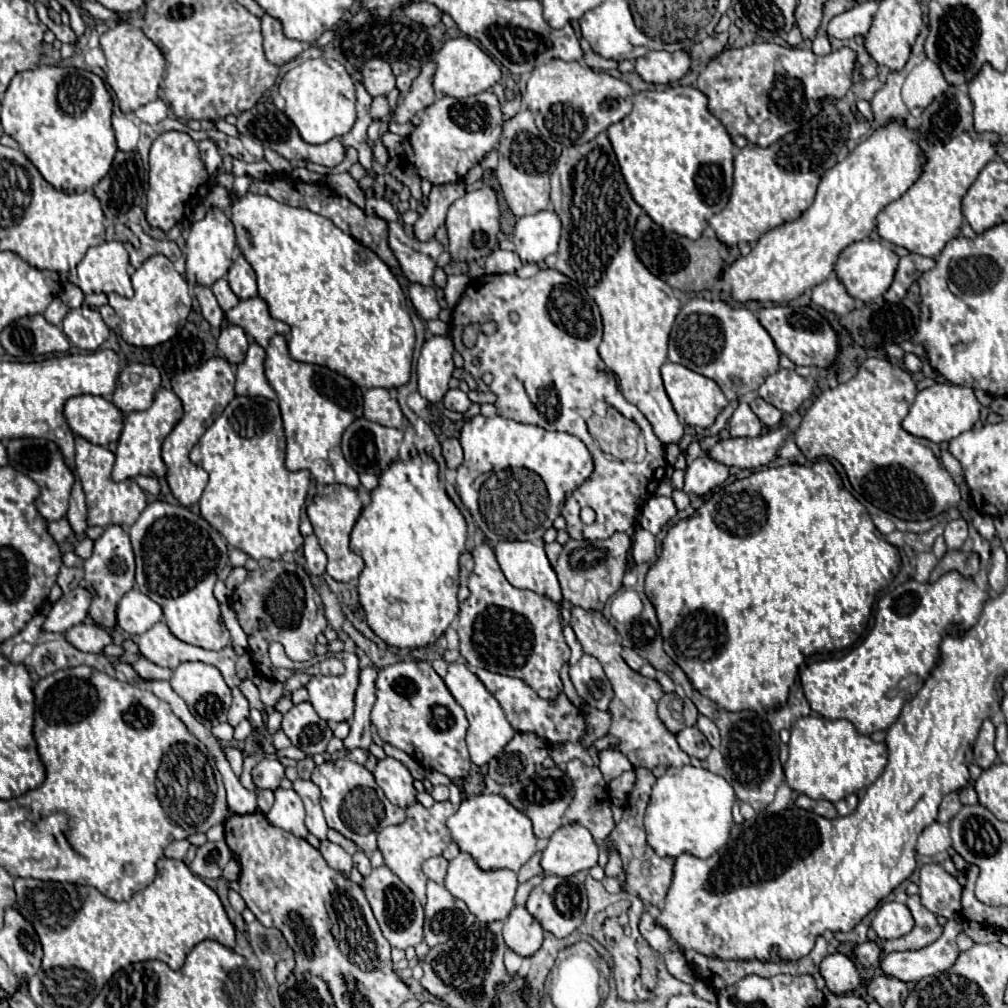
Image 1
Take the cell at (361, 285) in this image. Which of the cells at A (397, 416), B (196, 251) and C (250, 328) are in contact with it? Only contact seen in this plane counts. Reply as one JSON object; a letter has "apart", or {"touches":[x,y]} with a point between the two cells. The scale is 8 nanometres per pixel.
{"A":{"touches":[379,387]},"B":{"touches":[234,231]},"C":{"touches":[272,316]}}

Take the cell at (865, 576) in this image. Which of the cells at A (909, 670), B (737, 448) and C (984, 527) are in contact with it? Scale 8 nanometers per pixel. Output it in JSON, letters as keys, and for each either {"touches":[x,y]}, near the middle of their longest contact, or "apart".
{"A":{"touches":[855,644]},"B":{"touches":[758,468]},"C":"apart"}

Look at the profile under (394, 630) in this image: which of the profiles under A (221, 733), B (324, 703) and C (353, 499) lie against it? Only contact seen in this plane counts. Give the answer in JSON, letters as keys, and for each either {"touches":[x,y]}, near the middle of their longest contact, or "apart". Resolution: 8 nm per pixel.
{"A":"apart","B":"apart","C":{"touches":[349,543]}}

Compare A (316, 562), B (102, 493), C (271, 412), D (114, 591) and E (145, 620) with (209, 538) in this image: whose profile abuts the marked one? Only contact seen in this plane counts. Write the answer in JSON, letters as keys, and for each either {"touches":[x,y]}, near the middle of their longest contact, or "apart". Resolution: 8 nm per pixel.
{"A":"apart","B":{"touches":[138,517]},"C":{"touches":[215,529]},"D":{"touches":[133,555]},"E":{"touches":[152,600]}}

